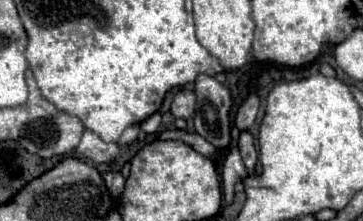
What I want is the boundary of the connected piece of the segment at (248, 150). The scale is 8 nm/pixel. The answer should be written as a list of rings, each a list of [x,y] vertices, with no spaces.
[[[240,133],[240,155],[242,155],[242,161],[246,165],[246,169],[252,173],[254,167],[256,167],[256,161],[258,161],[258,155],[256,155],[256,149],[254,149],[254,139],[250,133]]]

